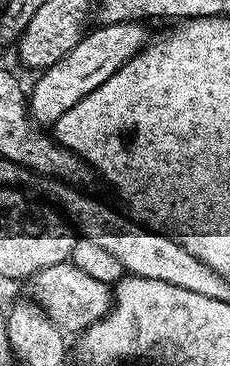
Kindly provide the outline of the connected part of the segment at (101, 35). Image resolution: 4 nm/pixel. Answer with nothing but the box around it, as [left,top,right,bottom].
[27,20,147,126]

